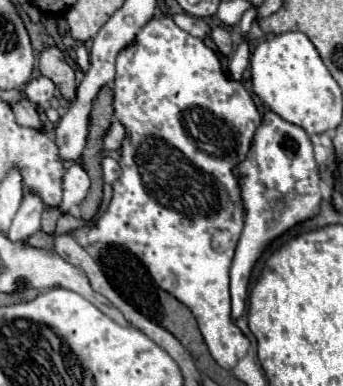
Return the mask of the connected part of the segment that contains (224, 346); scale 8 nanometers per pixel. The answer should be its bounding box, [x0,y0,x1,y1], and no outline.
[71,17,261,369]

